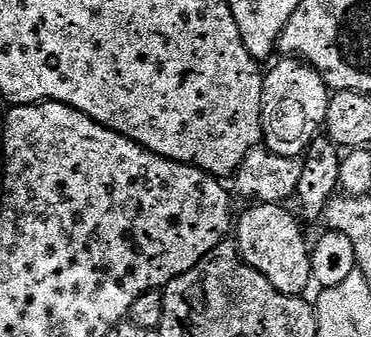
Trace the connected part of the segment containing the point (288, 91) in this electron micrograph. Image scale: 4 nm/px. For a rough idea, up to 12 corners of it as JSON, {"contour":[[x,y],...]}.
{"contour":[[304,61],[263,77],[264,148],[300,158],[331,90]]}

